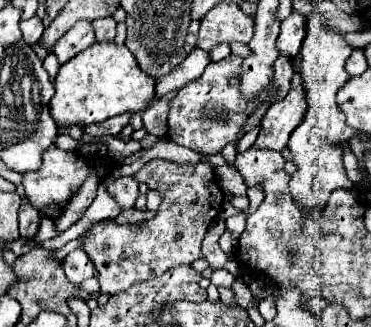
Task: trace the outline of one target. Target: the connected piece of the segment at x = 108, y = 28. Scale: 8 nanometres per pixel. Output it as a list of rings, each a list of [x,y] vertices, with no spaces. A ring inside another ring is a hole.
[[[105,17],[105,19],[95,19],[91,21],[93,29],[95,29],[95,37],[97,43],[105,43],[105,41],[113,41],[115,39],[115,21],[113,17]]]

